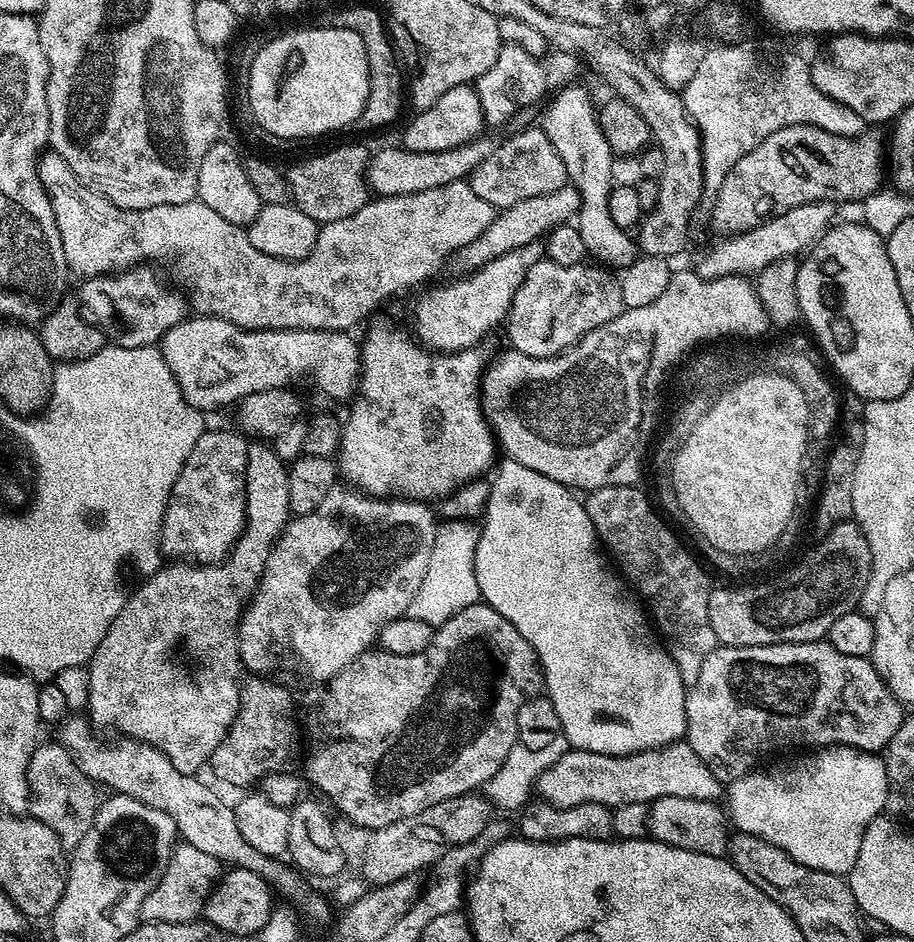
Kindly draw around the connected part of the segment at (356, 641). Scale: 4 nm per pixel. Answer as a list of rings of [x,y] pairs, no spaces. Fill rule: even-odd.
[[[335,486],[322,499],[312,513],[305,516],[296,516],[289,519],[288,527],[281,532],[276,543],[272,546],[272,553],[264,573],[260,579],[260,585],[256,587],[256,593],[249,600],[247,608],[240,617],[240,663],[245,669],[248,668],[260,678],[284,678],[280,676],[293,676],[296,680],[305,680],[305,685],[319,686],[325,680],[334,678],[343,668],[350,666],[354,658],[361,656],[363,652],[369,651],[377,643],[380,632],[392,620],[405,615],[408,607],[414,599],[414,594],[422,585],[426,568],[429,565],[431,550],[434,549],[435,534],[438,527],[438,516],[432,512],[427,503],[419,500],[402,500],[399,498],[381,498],[369,496],[351,486]]]

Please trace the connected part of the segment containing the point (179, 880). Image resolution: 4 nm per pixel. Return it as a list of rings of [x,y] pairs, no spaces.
[[[183,842],[177,843],[174,854],[170,858],[170,866],[166,866],[166,874],[162,874],[162,882],[146,894],[146,902],[142,902],[141,921],[154,922],[190,922],[203,913],[204,903],[216,887],[222,875],[222,865],[203,850]]]

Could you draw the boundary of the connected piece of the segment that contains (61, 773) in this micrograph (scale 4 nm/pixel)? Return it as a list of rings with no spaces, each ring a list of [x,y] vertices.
[[[37,743],[28,767],[28,812],[31,819],[50,826],[66,850],[76,848],[78,842],[82,842],[82,834],[90,830],[98,807],[96,792],[97,785],[82,774],[75,758],[63,744]]]

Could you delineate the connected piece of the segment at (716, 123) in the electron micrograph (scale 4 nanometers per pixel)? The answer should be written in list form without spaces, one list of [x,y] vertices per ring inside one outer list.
[[[724,42],[721,48],[709,47],[694,78],[682,93],[688,116],[700,131],[702,168],[705,193],[715,194],[726,174],[758,142],[766,142],[774,130],[786,126],[809,124],[818,130],[833,132],[836,136],[861,136],[866,125],[850,106],[842,106],[834,98],[826,98],[812,81],[809,61],[784,52],[781,56],[767,56],[752,48],[743,48],[740,42]]]

